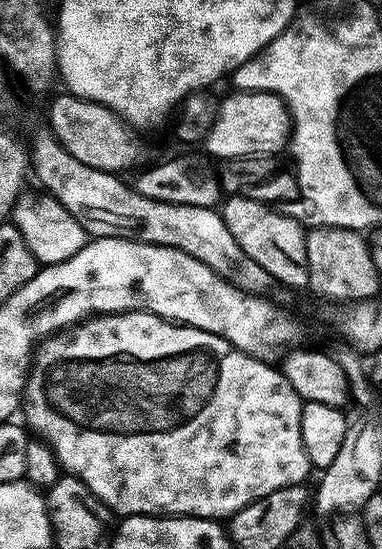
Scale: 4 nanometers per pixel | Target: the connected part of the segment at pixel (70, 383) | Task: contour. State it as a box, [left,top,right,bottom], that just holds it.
[23,312,311,518]

